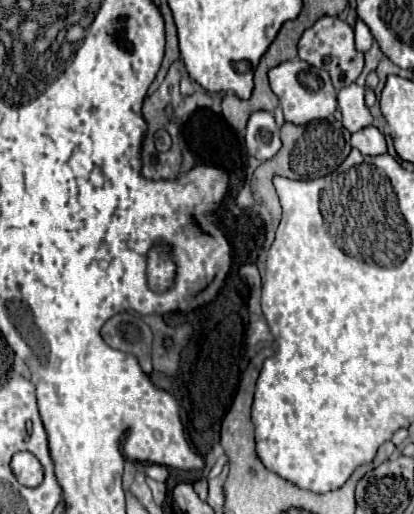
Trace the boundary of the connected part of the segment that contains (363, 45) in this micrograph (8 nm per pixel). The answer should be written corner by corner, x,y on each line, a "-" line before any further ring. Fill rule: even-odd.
357,17
357,25
355,25
355,43
357,43
357,49
361,53
369,51
371,49
371,43
373,43
373,35
369,31
369,27

